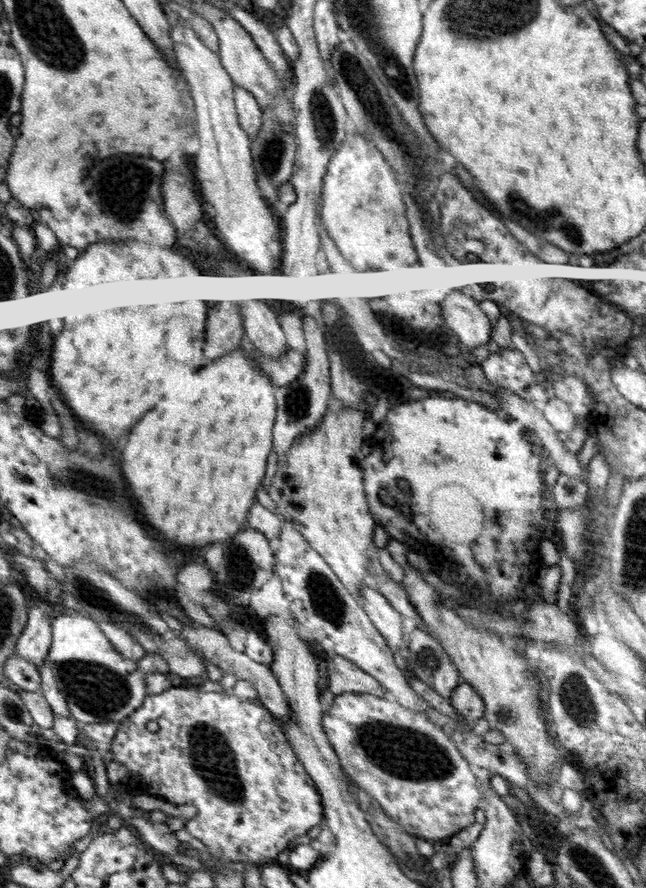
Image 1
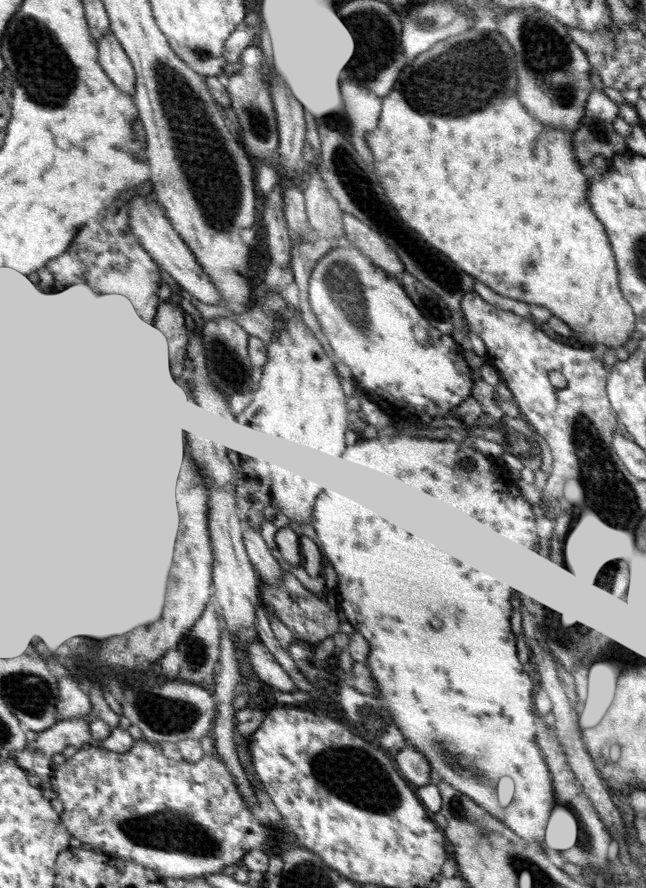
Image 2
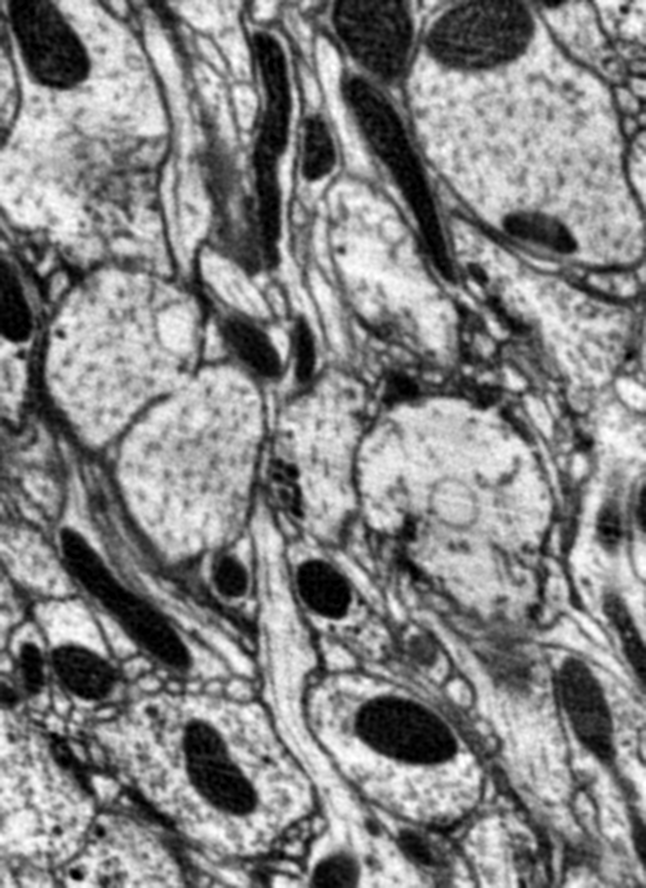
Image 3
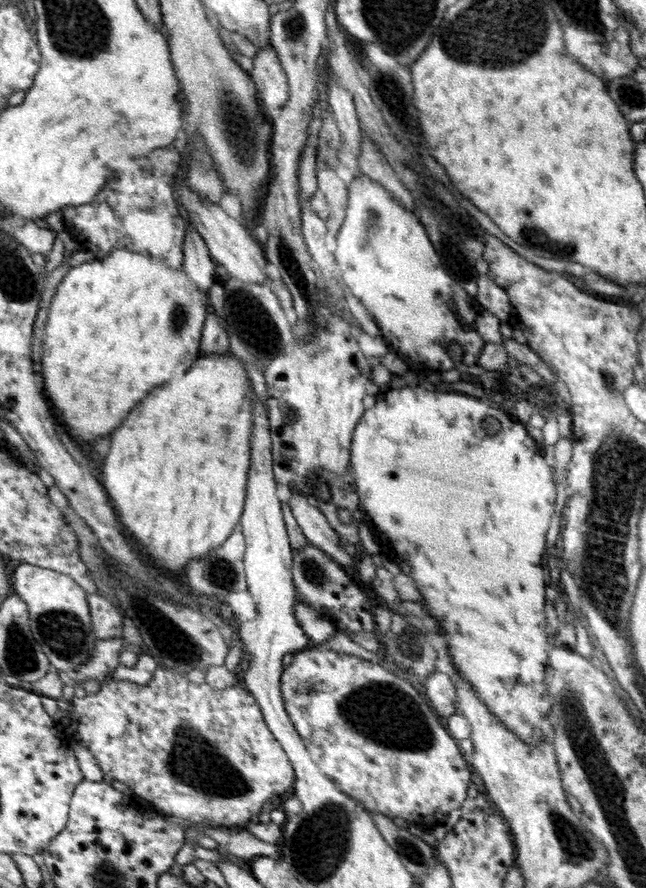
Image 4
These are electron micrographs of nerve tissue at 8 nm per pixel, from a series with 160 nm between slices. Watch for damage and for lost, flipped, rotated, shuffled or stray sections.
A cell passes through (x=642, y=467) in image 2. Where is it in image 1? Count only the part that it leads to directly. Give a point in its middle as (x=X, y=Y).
(x=638, y=389)

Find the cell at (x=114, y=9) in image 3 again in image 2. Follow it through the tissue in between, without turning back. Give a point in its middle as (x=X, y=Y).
(x=113, y=59)

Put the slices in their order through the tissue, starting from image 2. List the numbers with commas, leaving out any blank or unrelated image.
2, 4, 3, 1

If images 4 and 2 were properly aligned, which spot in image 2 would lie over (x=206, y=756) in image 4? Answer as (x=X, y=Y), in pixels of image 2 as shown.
(x=186, y=817)

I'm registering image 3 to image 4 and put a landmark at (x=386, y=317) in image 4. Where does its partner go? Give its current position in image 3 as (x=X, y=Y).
(x=379, y=331)

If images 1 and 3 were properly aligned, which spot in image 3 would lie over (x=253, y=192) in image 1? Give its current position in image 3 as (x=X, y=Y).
(x=254, y=200)

